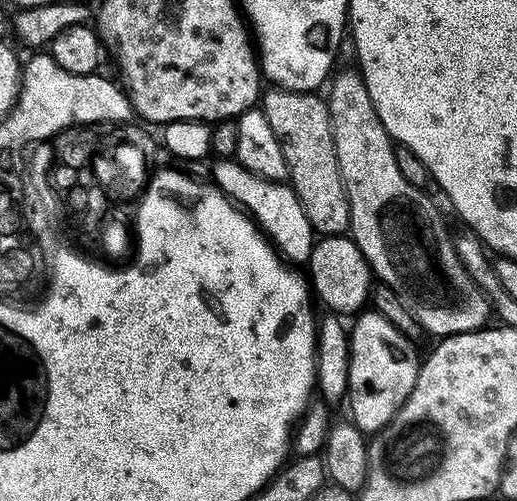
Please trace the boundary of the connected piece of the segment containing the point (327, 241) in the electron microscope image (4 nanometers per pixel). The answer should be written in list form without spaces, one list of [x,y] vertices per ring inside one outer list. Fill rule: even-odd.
[[[349,235],[324,236],[321,237],[310,249],[310,268],[309,283],[312,285],[312,292],[327,304],[331,313],[339,317],[353,317],[361,313],[367,307],[368,301],[372,296],[372,273],[370,264],[364,258],[360,246],[351,240]],[[314,283],[314,284],[313,284]],[[366,304],[366,305],[365,305]],[[354,312],[354,313],[353,313]]]

